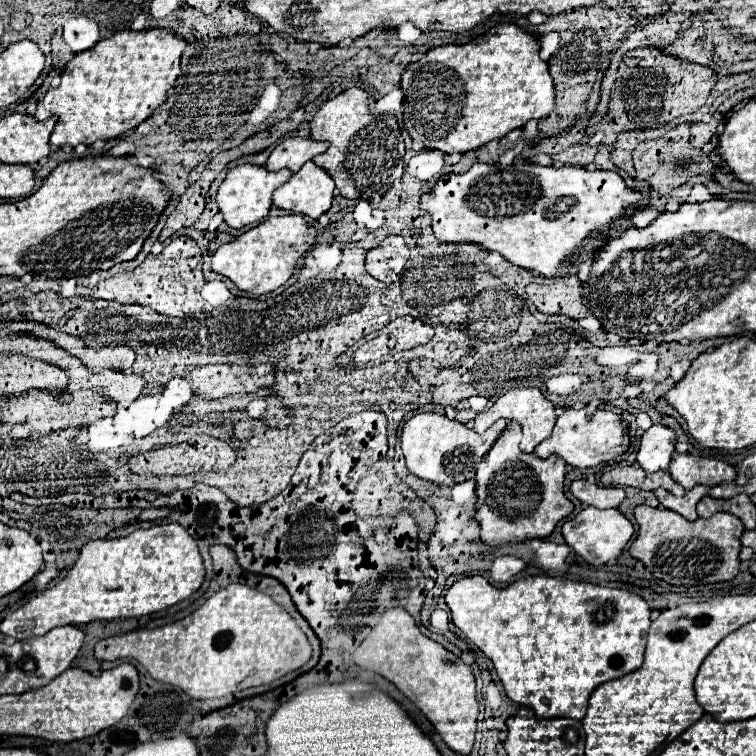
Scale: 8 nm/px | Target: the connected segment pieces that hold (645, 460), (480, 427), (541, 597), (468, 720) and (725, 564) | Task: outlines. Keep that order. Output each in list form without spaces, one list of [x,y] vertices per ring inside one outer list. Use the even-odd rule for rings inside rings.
[[[653,424],[643,436],[637,452],[637,462],[645,472],[667,470],[675,454],[675,432],[663,424]]]
[[[515,388],[505,392],[487,412],[481,412],[475,416],[473,420],[473,430],[475,432],[485,432],[497,418],[505,418],[505,420],[515,420],[523,426],[523,444],[521,450],[523,452],[533,452],[533,448],[547,440],[553,432],[555,426],[555,406],[551,404],[551,400],[547,400],[543,396],[543,392],[539,388]]]
[[[545,574],[527,576],[505,588],[497,588],[483,576],[465,576],[447,590],[445,602],[451,610],[453,624],[491,658],[505,694],[513,702],[531,708],[539,718],[567,716],[581,720],[587,700],[599,684],[625,676],[643,664],[651,610],[641,596],[623,588],[607,588]]]
[[[405,608],[387,610],[379,624],[353,652],[353,660],[357,666],[373,670],[391,680],[429,718],[443,742],[453,752],[471,752],[479,714],[473,670],[459,656],[445,650],[439,642],[423,636],[413,616]]]
[[[641,504],[635,508],[635,520],[639,524],[639,532],[629,546],[629,554],[641,560],[655,578],[685,588],[735,578],[739,570],[739,538],[743,534],[743,524],[737,516],[717,512],[707,520],[697,518],[689,522],[673,510]]]

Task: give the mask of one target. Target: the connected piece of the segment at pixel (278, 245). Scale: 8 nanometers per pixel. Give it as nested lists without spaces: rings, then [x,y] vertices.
[[[301,214],[271,216],[259,226],[243,232],[239,238],[219,246],[211,256],[211,270],[227,276],[239,290],[247,294],[269,294],[289,280],[299,258],[315,244],[315,238],[317,230]]]

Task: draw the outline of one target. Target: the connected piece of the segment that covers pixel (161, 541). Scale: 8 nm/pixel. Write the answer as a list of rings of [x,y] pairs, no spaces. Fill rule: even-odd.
[[[177,522],[147,530],[139,528],[123,538],[87,540],[79,548],[79,556],[67,576],[51,590],[45,590],[5,616],[1,632],[15,640],[27,640],[65,624],[141,618],[189,598],[199,590],[203,580],[205,568],[197,542]]]

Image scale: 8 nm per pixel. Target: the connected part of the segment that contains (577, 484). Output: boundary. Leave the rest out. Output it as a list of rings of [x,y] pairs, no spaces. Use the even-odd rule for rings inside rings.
[[[587,480],[571,482],[569,490],[585,506],[595,506],[595,508],[617,508],[625,498],[623,488],[605,488],[599,484],[589,484]]]

